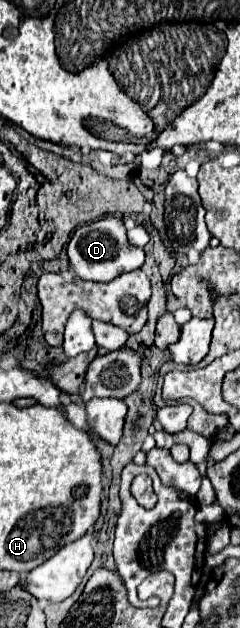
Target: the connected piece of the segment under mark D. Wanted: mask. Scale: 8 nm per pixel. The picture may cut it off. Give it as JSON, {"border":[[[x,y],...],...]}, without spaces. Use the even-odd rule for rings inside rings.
{"border":[[[111,216],[77,228],[67,246],[67,256],[69,256],[69,264],[71,264],[73,272],[81,280],[91,280],[91,282],[111,282],[125,272],[141,268],[141,264],[145,262],[143,248],[131,246],[127,242],[123,222],[117,218],[111,218]]]}

